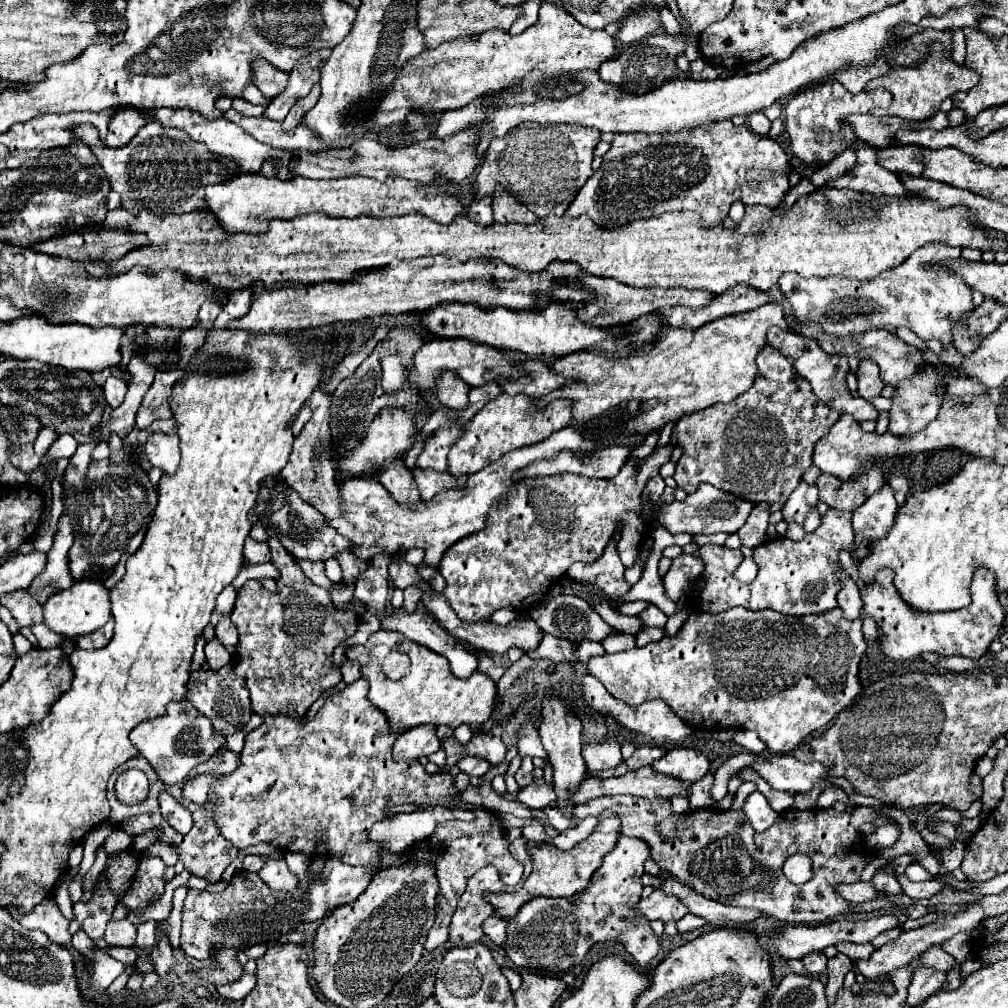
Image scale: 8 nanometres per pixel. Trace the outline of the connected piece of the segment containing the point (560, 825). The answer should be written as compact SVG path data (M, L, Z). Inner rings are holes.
M626 795L598 797L584 805L574 805L574 817L568 819L556 803L544 809L556 831L566 831L576 827L584 817L598 817L606 807L620 817L620 833L626 837L640 837L650 847L650 857L656 865L690 885L698 893L708 893L710 899L734 905L734 907L754 907L764 915L788 921L788 923L822 923L838 913L848 913L846 901L834 891L838 883L856 883L866 867L868 859L858 853L858 827L862 823L872 823L872 809L858 807L850 815L846 811L810 809L798 811L788 809L776 817L776 823L764 831L756 833L750 829L746 817L740 811L720 811L714 807L694 809L686 813L686 829L682 835L666 841L656 833L658 823L666 817L666 805L634 805L632 797ZM794 853L804 853L812 859L814 877L804 885L794 885L782 873L782 863Z

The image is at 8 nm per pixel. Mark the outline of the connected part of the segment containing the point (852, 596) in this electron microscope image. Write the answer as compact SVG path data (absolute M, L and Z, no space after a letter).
M846 581L836 599L838 599L838 607L842 609L846 619L858 619L860 617L864 603L860 599L860 591L858 591L858 585L854 581Z

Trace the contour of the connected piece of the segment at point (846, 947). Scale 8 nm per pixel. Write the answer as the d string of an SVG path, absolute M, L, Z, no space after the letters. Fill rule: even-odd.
M836 943L834 945L840 953L844 953L846 957L850 957L852 961L856 959L868 959L872 955L872 951L876 949L872 943L866 943L866 945L856 945L856 943Z

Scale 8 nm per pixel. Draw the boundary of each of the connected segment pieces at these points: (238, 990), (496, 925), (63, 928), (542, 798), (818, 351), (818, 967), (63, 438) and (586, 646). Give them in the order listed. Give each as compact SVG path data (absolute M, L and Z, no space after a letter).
M244 975L238 983L232 983L230 987L216 987L216 991L226 999L244 999L252 989L256 987L256 975Z
M496 915L488 917L484 923L482 923L482 929L484 929L484 935L494 943L494 945L502 945L506 941L506 925L508 921L504 919L498 919Z
M52 897L44 899L40 905L36 905L34 911L30 911L28 915L20 915L14 907L8 907L8 911L12 915L16 915L16 919L22 923L22 927L28 929L40 929L44 931L54 943L66 945L70 943L72 935L68 933L68 919L60 913L56 901L52 901Z
M534 779L530 785L526 787L520 787L518 791L518 797L512 797L508 791L502 793L504 799L512 801L512 799L518 799L520 803L532 807L532 809L544 809L546 805L550 805L552 801L556 801L556 793L554 793L554 787L548 785L544 779Z
M772 327L770 335L786 335L788 339L798 339L798 347L794 347L794 351L798 351L798 357L794 361L796 365L796 371L810 381L812 389L814 389L814 395L828 407L836 409L838 413L850 413L858 423L860 421L866 421L866 419L878 419L878 411L862 397L852 397L848 393L848 385L846 385L846 373L848 373L848 357L844 353L826 353L816 339L812 337L802 337L802 335L796 335L792 331L784 331L780 327Z
M808 953L804 959L802 959L804 967L808 969L808 973L812 975L820 975L824 969L826 969L826 955L824 953Z
M62 434L52 444L48 453L47 460L58 460L60 458L70 458L76 451L78 442L70 434Z
M584 640L576 650L576 656L582 663L587 663L591 657L605 654L605 650L600 643Z

